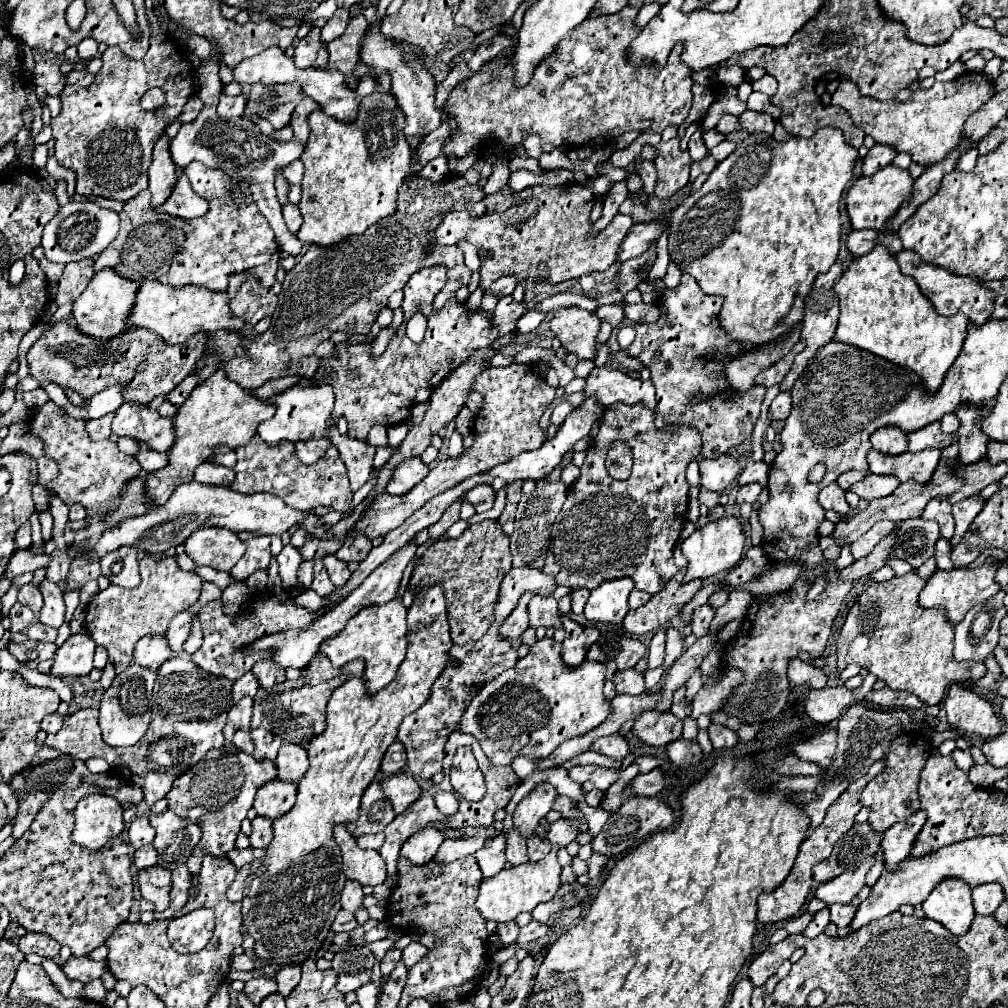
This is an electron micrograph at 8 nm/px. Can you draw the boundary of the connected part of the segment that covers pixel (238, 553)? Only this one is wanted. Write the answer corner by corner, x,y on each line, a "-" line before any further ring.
203,526
195,530
185,540
185,554
203,566
211,566
215,570
231,570
237,560
243,556
247,544
239,538
239,534
225,528

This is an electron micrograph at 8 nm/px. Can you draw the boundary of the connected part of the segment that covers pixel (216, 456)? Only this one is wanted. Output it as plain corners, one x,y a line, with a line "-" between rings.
225,445
218,446
214,449
212,461
216,464
233,468
235,466
235,452

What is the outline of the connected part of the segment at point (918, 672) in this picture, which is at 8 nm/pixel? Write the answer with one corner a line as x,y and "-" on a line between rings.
911,570
905,576
895,576
893,580
887,582
869,582
867,590
849,608
847,620
841,628
837,640
837,670
841,672
849,664
859,664
863,668
869,668
869,672
875,674
879,680
885,680
889,688
909,690
925,704
939,704
943,694
947,692
947,686
951,686
953,682
983,678
987,672
985,662
975,662
975,660
957,662
953,658
953,626
947,620
947,612
943,612
943,608
919,606
917,596
923,586
925,586
923,578
917,574
917,570

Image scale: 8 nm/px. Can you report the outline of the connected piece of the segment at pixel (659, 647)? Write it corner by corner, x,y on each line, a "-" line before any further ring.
659,628
647,650
647,670
659,668
665,656
665,628

